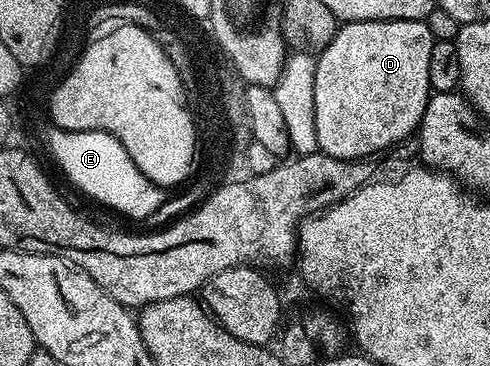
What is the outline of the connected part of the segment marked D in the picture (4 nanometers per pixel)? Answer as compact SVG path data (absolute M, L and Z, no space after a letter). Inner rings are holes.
M393 20L392 22L344 22L340 25L339 31L333 36L333 40L329 40L329 44L325 49L319 51L315 60L315 79L313 80L313 108L315 109L315 119L317 120L317 144L319 150L324 154L333 156L334 158L353 158L356 160L367 160L372 156L379 156L382 150L390 151L392 148L399 145L400 142L406 142L418 131L421 120L423 119L423 113L427 107L427 100L431 97L433 91L429 84L429 52L433 52L433 44L436 42L436 38L431 34L431 30L427 27L426 21L418 22L417 20Z

